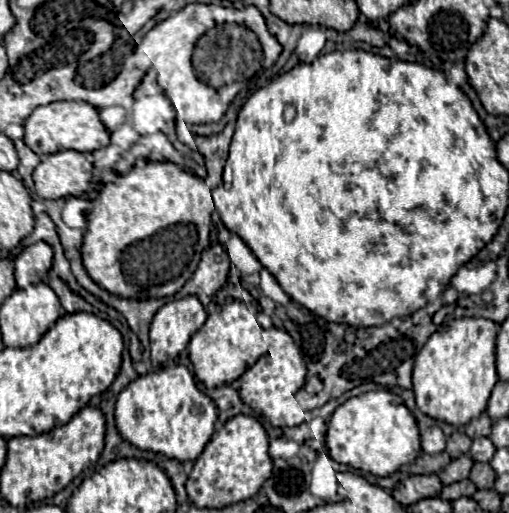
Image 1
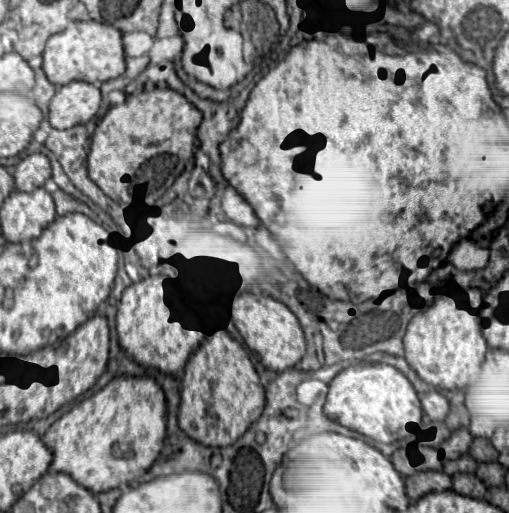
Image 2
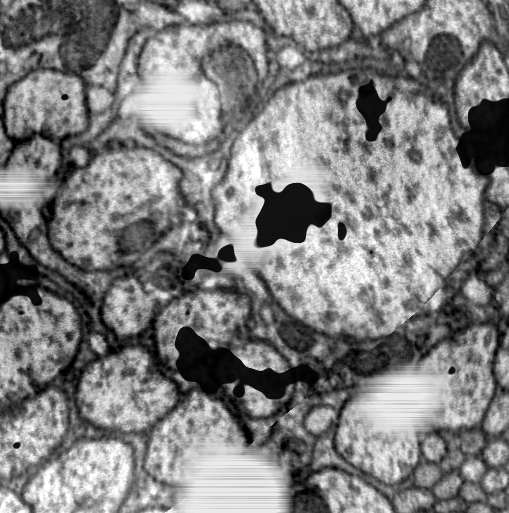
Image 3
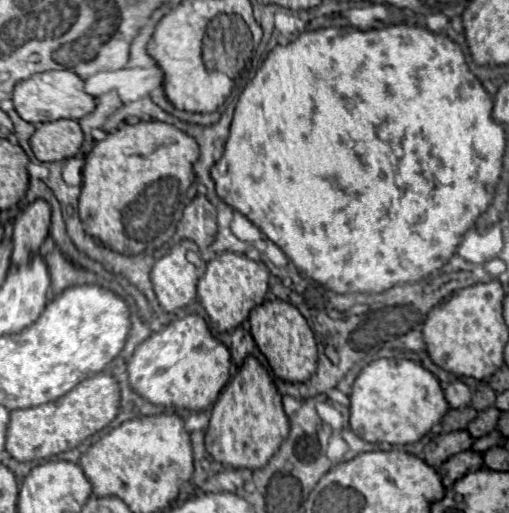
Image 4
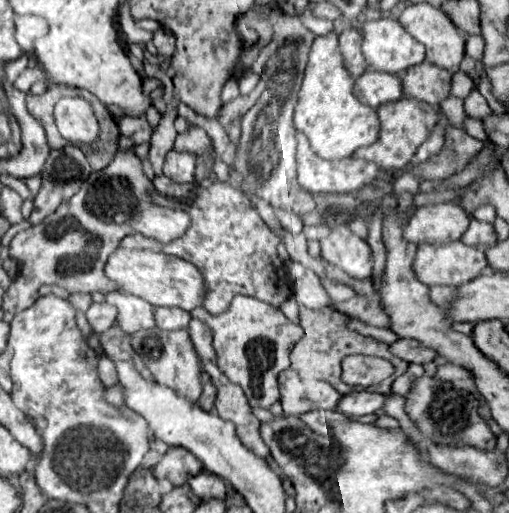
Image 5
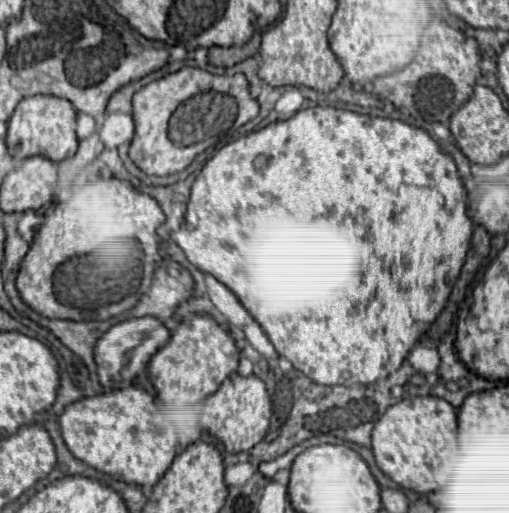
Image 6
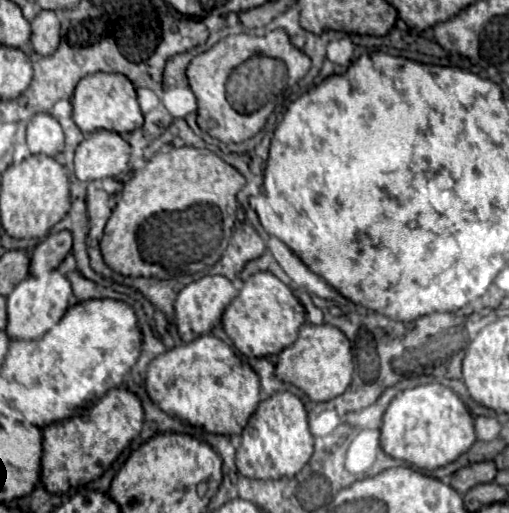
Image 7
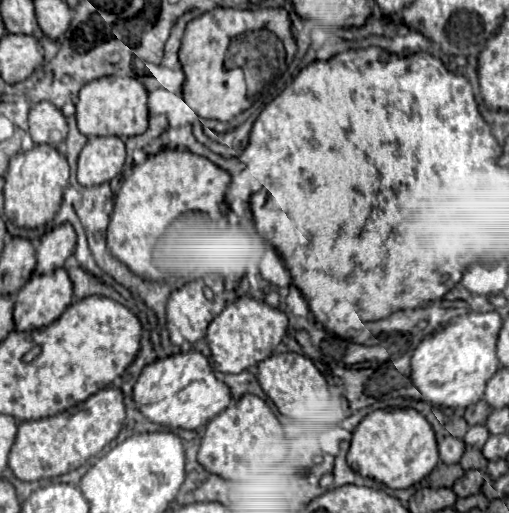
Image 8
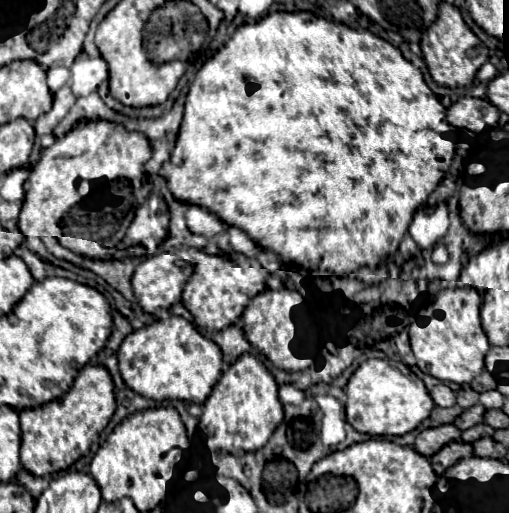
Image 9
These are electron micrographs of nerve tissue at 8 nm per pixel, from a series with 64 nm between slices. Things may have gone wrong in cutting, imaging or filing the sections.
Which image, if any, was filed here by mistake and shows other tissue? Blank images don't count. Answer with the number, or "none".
5

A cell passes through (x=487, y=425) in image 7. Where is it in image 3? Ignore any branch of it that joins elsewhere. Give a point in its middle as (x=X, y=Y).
(x=433, y=448)

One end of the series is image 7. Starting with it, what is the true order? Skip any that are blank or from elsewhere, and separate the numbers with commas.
7, 6, 1, 9, 4, 8, 2, 3

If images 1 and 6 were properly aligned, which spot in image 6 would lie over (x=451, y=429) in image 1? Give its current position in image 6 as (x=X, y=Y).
(x=414, y=493)

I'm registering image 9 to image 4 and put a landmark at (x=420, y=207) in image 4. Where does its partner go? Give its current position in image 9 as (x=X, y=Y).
(x=381, y=178)

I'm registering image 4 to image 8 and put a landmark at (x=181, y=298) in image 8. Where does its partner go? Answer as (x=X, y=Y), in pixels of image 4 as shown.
(x=164, y=261)

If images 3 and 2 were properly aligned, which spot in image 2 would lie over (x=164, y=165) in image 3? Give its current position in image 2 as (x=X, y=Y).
(x=189, y=104)

